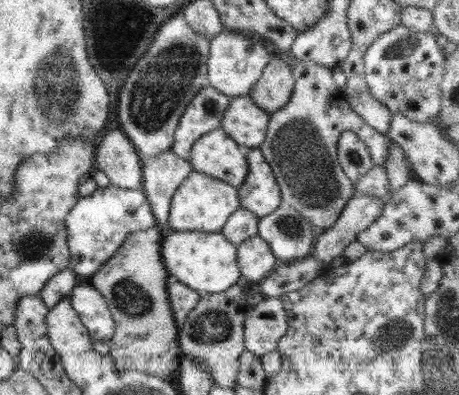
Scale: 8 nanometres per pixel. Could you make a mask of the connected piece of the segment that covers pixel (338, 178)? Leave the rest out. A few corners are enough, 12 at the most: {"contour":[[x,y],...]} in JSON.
{"contour":[[291,64],[289,102],[258,150],[282,202],[330,229],[354,195],[338,163],[353,132],[384,164],[332,67]]}

